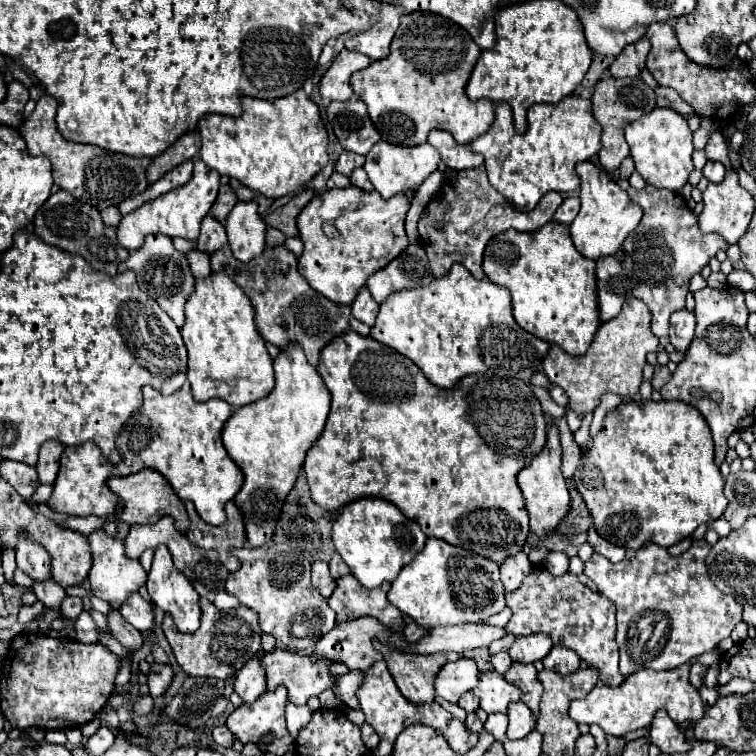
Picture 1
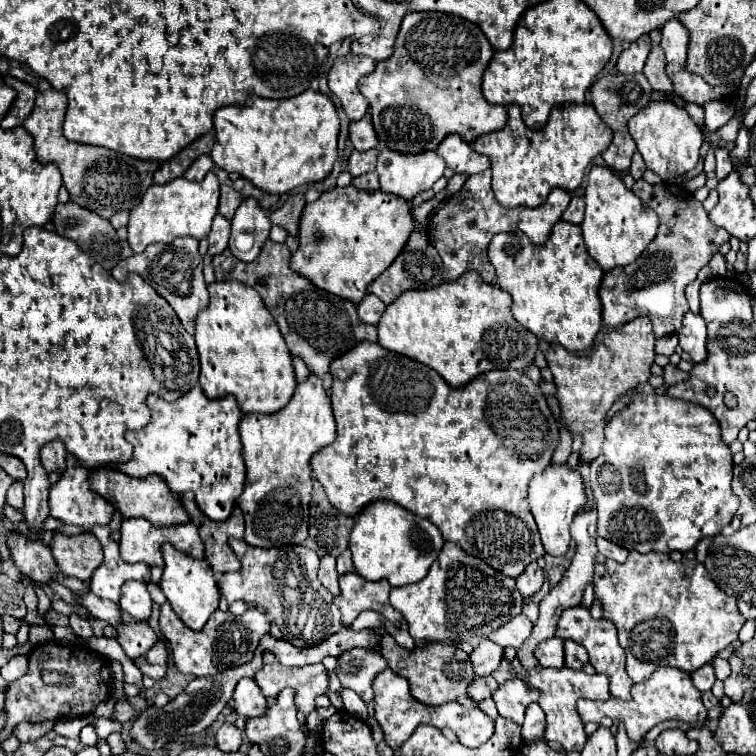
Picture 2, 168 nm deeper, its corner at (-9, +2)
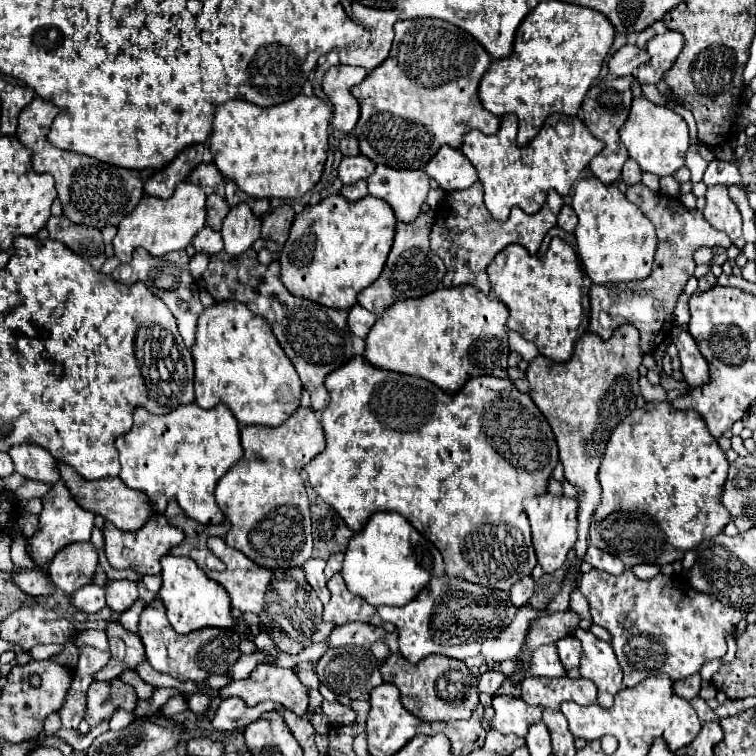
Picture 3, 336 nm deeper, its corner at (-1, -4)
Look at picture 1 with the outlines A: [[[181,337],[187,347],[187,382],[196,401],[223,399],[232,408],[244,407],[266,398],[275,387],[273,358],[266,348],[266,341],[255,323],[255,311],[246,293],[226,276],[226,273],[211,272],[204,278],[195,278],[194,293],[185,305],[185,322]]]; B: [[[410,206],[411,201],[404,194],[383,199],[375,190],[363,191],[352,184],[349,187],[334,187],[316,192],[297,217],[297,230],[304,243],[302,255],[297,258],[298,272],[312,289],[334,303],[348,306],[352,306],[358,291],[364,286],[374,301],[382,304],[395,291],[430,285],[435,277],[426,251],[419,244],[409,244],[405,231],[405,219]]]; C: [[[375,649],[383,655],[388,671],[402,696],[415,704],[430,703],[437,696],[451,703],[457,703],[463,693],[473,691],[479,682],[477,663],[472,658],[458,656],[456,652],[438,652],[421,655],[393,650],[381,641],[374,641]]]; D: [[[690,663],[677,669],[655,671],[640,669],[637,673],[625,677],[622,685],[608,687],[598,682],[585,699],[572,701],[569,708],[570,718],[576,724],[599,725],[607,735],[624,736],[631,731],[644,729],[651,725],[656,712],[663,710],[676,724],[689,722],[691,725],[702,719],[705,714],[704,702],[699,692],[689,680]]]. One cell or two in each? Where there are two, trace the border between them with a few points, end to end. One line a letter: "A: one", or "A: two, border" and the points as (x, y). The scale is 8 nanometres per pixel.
A: one
B: two, border (408, 243), (395, 257), (378, 269), (365, 282), (365, 285)
C: two, border (459, 656), (457, 659), (444, 664), (437, 672), (434, 679), (436, 696)
D: one

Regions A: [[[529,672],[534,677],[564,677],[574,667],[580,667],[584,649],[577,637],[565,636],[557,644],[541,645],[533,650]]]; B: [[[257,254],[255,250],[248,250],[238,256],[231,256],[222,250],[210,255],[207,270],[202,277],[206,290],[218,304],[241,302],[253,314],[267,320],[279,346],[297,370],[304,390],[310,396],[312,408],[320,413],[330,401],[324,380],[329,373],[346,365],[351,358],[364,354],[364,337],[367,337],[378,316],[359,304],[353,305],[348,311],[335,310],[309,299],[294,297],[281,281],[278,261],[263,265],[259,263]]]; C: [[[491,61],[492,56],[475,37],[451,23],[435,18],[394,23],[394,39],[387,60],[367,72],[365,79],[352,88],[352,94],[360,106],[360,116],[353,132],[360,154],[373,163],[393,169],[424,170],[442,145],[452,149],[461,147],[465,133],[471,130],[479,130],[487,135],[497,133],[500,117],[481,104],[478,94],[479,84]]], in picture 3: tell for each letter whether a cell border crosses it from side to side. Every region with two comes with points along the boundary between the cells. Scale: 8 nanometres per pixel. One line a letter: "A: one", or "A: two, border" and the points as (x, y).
A: two, border (556, 644), (558, 657), (566, 671)
B: two, border (347, 311), (347, 328), (355, 335), (363, 338)
C: one

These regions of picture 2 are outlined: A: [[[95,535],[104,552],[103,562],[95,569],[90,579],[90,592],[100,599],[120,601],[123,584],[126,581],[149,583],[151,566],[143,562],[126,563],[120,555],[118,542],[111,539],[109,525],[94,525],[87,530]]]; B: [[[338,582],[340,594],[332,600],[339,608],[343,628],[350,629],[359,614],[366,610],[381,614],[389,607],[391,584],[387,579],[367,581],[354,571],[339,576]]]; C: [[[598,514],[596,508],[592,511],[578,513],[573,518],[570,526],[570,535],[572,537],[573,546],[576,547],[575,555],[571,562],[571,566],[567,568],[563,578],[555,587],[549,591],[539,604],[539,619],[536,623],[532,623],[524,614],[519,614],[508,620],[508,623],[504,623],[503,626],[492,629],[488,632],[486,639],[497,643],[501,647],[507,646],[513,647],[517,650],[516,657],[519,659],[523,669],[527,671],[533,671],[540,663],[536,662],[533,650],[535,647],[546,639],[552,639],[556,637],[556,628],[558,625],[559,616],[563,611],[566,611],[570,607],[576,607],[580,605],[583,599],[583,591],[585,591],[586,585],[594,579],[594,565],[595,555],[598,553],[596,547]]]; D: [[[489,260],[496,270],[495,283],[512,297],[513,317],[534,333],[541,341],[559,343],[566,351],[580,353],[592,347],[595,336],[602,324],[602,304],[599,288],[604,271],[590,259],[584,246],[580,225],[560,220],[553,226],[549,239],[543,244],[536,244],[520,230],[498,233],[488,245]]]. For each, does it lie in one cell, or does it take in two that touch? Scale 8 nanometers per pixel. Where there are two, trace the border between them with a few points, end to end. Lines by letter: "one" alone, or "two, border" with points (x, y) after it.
A: one
B: one
C: two, border (534, 623), (530, 633), (516, 649)
D: one

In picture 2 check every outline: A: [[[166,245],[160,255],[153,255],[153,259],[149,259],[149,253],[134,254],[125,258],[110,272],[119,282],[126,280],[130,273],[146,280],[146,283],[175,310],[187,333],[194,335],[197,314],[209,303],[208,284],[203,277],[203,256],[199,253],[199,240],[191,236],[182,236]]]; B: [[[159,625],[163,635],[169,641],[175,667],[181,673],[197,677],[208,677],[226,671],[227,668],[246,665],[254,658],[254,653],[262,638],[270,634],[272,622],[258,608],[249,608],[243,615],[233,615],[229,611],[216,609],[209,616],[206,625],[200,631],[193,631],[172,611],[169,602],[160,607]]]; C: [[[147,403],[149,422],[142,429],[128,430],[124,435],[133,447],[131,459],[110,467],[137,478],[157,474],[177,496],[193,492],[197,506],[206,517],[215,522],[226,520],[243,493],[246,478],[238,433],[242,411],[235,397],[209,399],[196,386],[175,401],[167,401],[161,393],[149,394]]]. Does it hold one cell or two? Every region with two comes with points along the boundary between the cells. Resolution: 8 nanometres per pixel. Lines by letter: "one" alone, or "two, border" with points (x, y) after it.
A: one
B: one
C: one

